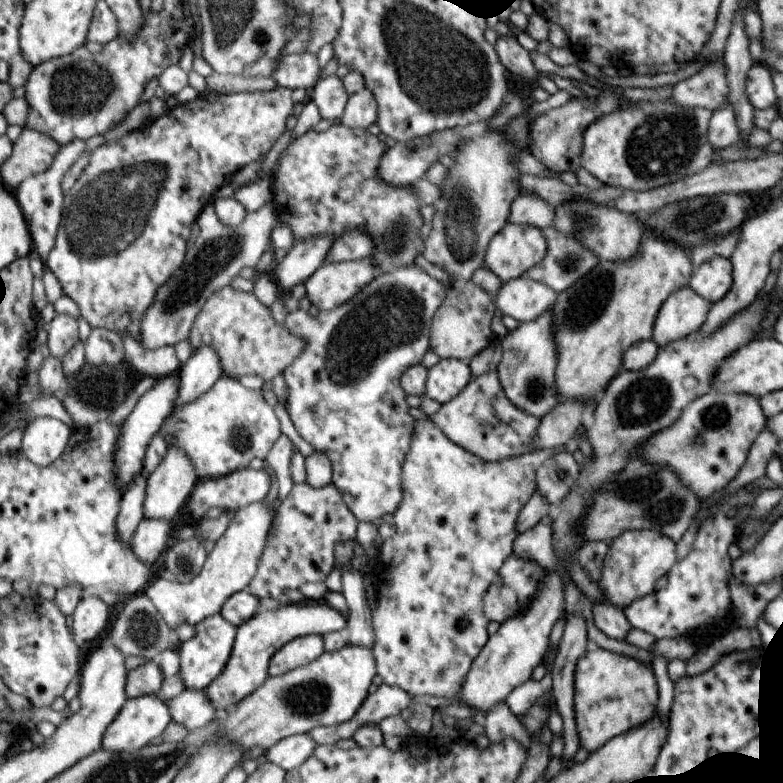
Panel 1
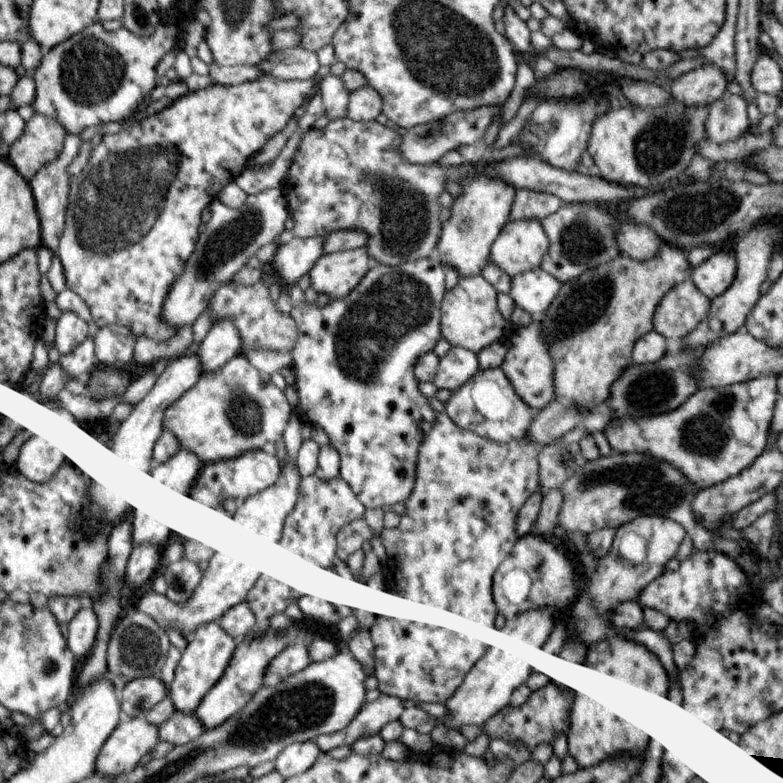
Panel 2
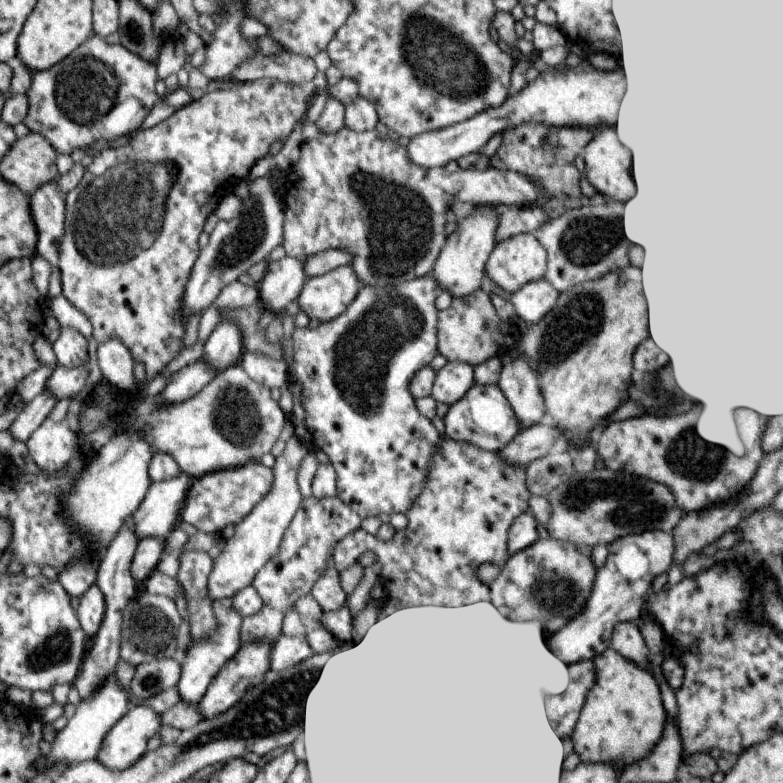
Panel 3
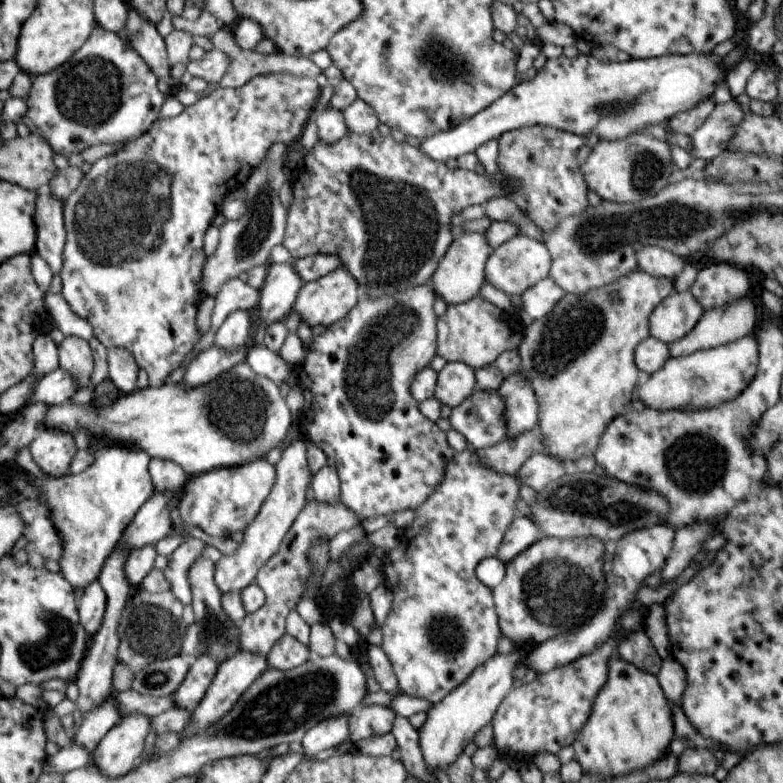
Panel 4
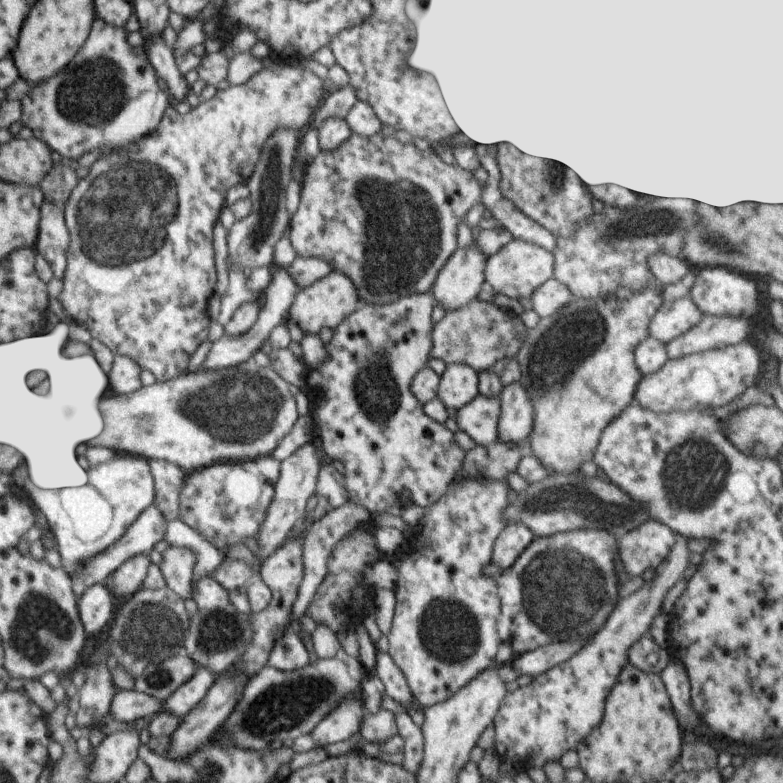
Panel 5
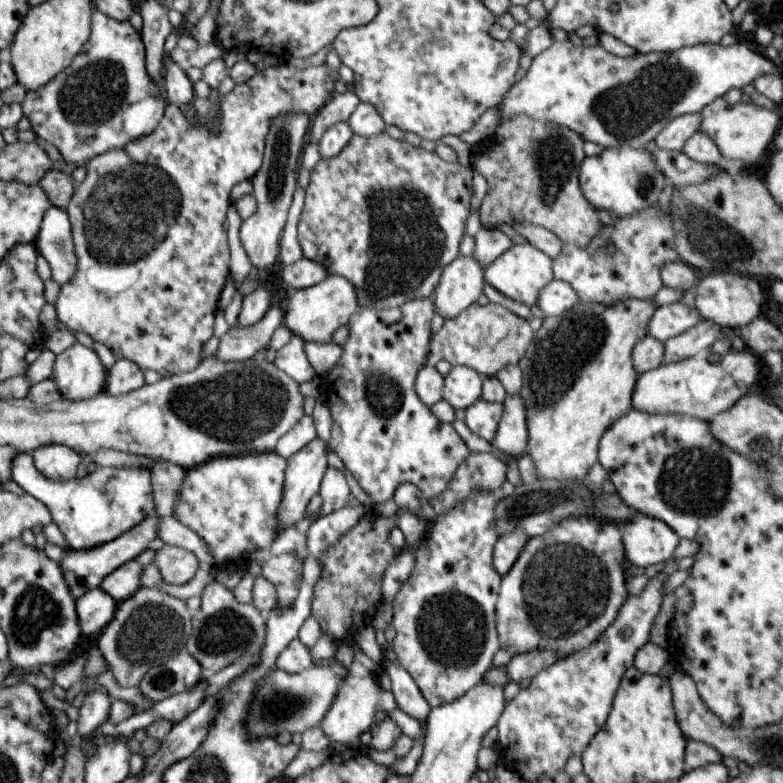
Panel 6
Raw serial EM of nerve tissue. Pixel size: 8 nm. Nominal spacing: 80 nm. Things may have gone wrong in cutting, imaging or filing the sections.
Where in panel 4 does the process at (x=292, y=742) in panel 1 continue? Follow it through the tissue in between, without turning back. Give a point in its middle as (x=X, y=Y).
(x=330, y=734)

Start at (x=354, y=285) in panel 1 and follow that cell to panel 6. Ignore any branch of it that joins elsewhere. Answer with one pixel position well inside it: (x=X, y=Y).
(x=315, y=313)

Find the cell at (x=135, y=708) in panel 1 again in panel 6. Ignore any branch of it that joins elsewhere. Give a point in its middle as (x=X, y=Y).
(x=109, y=767)

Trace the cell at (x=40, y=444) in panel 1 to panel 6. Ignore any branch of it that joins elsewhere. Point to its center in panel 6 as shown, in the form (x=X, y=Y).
(x=58, y=463)

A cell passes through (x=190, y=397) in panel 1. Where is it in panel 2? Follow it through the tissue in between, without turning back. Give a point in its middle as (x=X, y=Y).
(x=223, y=341)

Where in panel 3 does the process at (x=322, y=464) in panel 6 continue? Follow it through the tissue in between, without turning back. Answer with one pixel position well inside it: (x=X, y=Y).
(x=257, y=539)

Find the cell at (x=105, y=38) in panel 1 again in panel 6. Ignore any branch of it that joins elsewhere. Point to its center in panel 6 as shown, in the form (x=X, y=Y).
(x=115, y=2)

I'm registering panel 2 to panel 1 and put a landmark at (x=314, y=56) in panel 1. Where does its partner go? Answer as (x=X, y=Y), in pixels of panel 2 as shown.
(x=316, y=51)

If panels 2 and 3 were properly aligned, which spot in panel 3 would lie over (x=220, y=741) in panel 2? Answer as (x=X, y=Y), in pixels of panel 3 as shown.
(x=227, y=726)

